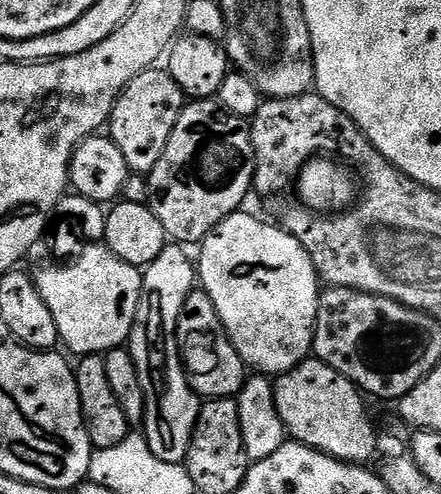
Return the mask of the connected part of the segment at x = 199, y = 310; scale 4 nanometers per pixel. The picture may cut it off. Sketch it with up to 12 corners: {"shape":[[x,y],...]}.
{"shape":[[203,289],[176,326],[188,383],[205,400],[239,395],[246,378]]}

